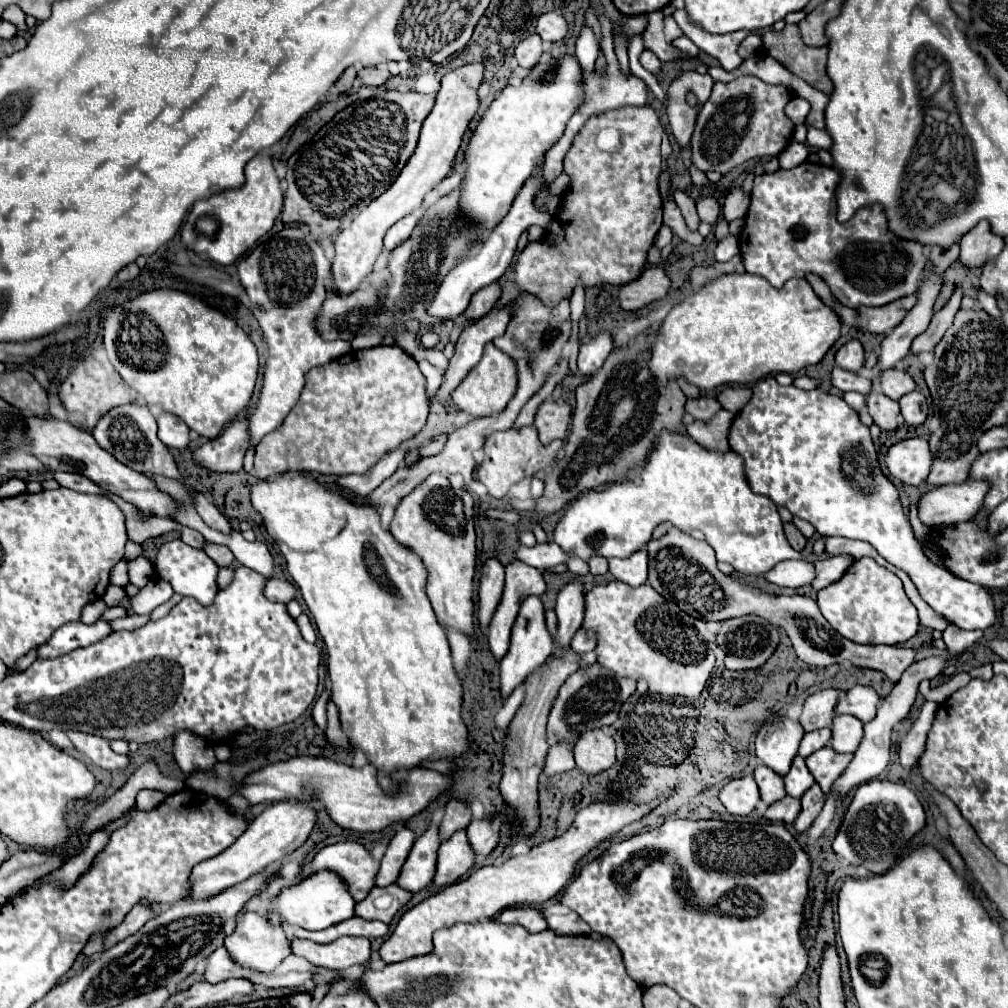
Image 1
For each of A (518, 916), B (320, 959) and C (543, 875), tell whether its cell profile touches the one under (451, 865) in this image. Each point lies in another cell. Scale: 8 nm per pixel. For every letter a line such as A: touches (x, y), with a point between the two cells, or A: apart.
A: apart
B: apart
C: touches (448, 885)

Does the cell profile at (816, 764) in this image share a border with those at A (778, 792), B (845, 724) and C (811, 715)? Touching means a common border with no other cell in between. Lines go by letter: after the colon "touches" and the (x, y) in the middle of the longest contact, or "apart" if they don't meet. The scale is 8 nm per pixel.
A: apart
B: touches (839, 751)
C: apart

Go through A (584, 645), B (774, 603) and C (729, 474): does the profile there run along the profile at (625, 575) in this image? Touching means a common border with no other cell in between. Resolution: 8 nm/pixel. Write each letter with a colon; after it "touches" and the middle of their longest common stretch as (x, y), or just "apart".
A: apart
B: touches (647, 564)
C: touches (626, 557)

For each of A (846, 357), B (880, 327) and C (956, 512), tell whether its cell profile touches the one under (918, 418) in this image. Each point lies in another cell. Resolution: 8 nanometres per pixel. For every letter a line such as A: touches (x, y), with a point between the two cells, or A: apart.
A: apart
B: apart
C: apart

